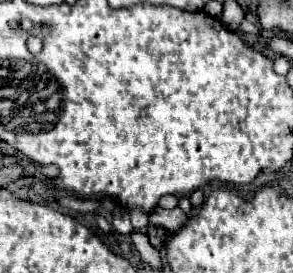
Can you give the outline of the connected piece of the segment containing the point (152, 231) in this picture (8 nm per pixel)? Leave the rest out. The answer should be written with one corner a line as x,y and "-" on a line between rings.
148,225
146,229
148,237
150,237
150,243
156,247
156,249
162,249
168,241
168,231
164,227
156,227
156,225

